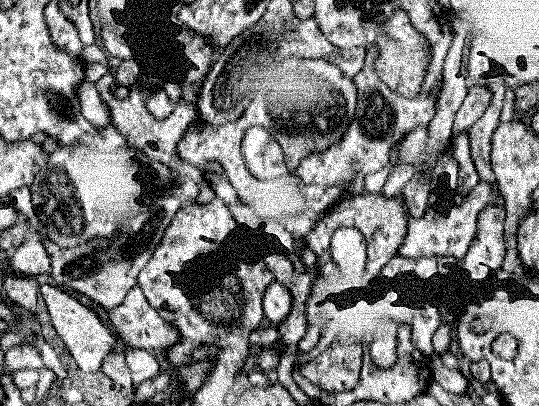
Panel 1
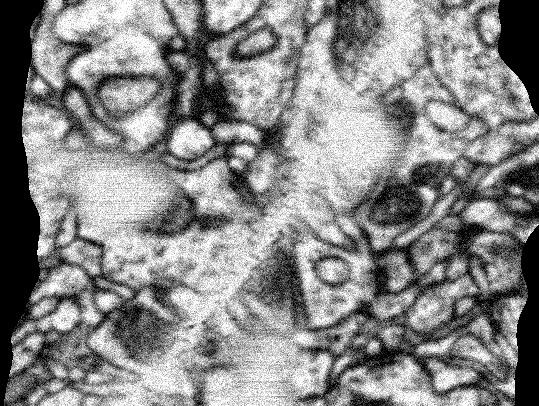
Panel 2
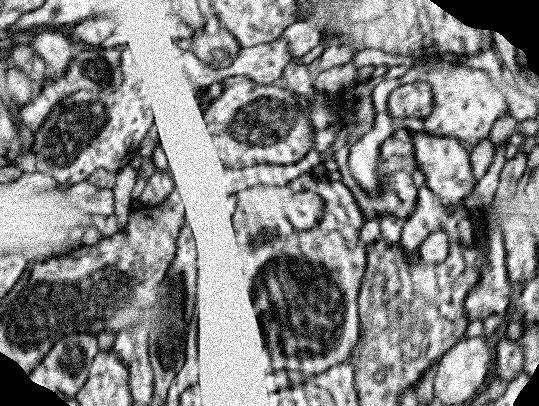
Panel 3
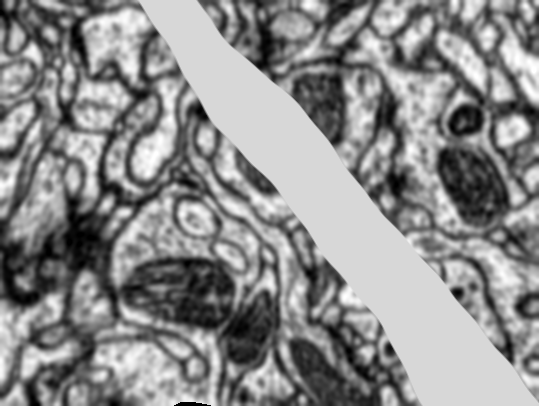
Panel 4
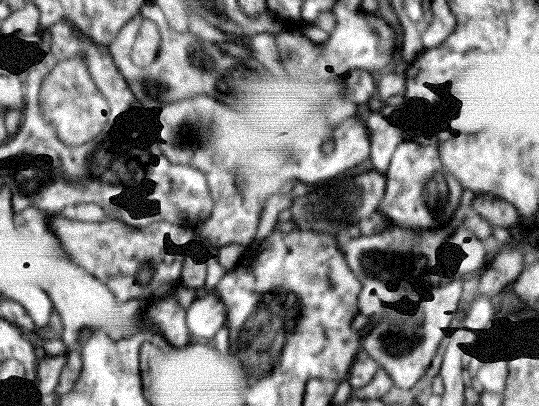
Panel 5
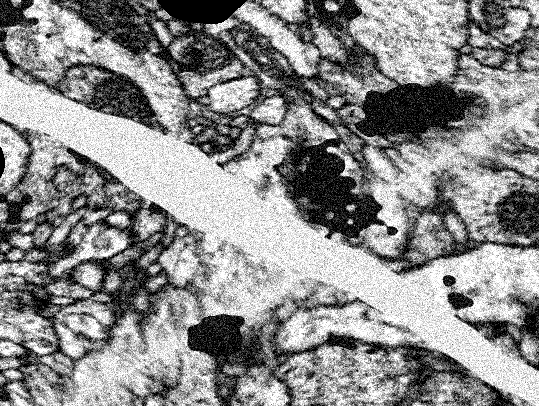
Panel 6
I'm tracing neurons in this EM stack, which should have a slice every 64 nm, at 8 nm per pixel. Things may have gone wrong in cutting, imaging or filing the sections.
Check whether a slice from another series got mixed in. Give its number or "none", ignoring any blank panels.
6

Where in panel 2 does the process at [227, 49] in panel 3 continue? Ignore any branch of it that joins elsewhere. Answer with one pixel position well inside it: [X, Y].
[70, 280]

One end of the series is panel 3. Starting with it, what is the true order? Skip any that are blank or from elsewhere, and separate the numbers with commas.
3, 4, 1, 5, 2

